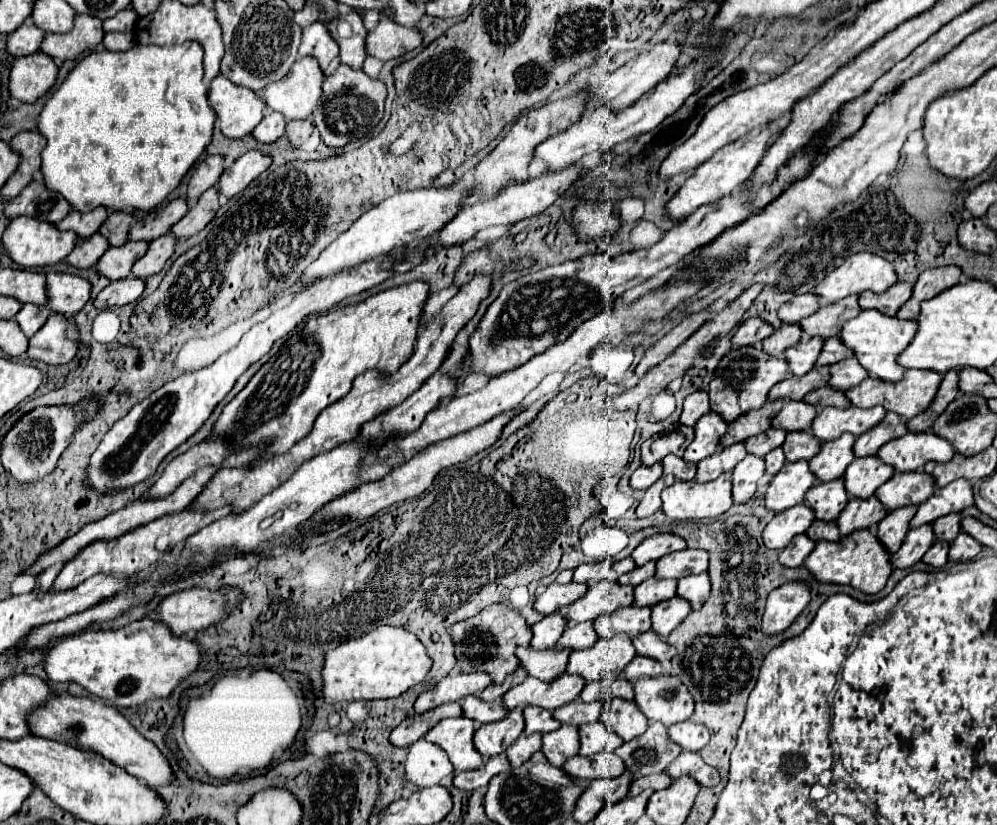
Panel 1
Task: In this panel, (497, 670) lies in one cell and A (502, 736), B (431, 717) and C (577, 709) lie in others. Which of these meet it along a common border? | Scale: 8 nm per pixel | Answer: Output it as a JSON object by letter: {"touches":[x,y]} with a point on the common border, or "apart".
{"A":"apart","B":"apart","C":"apart"}

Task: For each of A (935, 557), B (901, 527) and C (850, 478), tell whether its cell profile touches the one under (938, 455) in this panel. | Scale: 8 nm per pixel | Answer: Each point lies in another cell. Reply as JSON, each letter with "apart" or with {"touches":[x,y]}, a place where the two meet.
{"A":"apart","B":"apart","C":{"touches":[885,464]}}

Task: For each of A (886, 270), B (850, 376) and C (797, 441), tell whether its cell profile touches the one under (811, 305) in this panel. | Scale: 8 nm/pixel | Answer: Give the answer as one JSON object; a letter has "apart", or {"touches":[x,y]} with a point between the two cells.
{"A":{"touches":[817,297]},"B":"apart","C":"apart"}

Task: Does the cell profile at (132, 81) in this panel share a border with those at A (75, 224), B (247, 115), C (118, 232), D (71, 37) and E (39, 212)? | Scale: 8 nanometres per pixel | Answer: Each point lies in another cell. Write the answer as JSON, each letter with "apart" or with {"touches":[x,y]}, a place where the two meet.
{"A":{"touches":[89,210]},"B":{"touches":[210,107]},"C":{"touches":[119,212]},"D":{"touches":[88,51]},"E":{"touches":[55,193]}}

